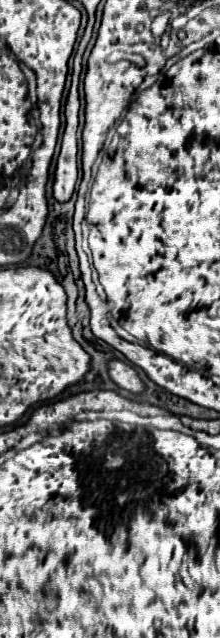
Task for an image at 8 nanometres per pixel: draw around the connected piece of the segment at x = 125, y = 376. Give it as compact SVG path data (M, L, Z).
M111 361L109 363L109 377L121 387L131 391L133 395L141 395L145 391L143 381L139 379L139 375L135 373L133 365L123 363L123 361Z

